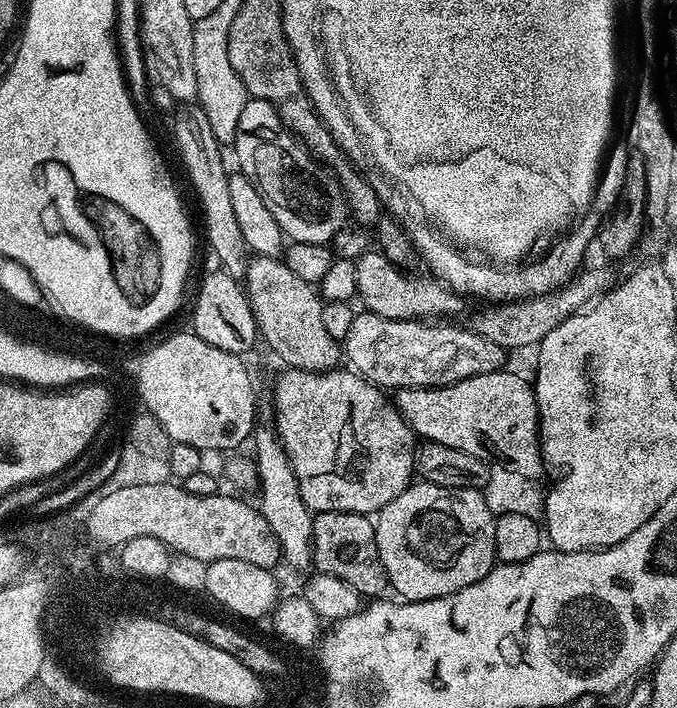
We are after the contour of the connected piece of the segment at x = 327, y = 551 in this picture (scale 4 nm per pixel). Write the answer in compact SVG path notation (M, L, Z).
M318 512L312 517L312 562L316 572L342 578L364 598L380 598L389 587L376 545L376 525L363 512Z

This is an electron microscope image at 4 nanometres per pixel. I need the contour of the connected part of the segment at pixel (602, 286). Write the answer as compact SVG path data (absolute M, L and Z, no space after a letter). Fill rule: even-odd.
M606 268L585 270L583 269L571 282L555 288L550 293L488 306L488 309L474 313L466 320L466 327L474 334L482 334L484 338L505 350L535 347L555 326L589 307L615 283L616 274Z

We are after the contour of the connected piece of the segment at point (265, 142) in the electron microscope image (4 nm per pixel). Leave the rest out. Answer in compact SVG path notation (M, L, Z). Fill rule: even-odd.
M249 99L246 106L242 106L242 115L238 117L238 130L236 131L236 160L239 171L262 194L262 202L270 214L274 214L274 222L278 222L289 241L298 243L327 245L338 234L338 230L345 227L350 220L348 199L340 184L332 175L331 168L315 159L311 152L289 132L288 127L280 120L276 108L265 100Z

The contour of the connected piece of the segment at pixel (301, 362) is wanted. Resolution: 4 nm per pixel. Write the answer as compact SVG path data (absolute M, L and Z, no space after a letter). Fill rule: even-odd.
M256 256L249 259L248 268L244 271L242 287L248 294L248 304L256 319L256 330L261 341L272 347L272 352L288 368L301 368L307 372L325 373L341 363L342 348L330 334L326 334L326 325L322 322L322 300L317 289L294 274L293 270L280 258Z

